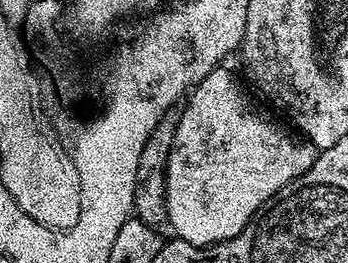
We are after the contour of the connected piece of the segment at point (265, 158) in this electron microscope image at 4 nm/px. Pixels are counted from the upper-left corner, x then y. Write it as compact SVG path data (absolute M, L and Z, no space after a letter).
M218 67L188 94L180 110L172 154L165 169L165 207L167 225L180 240L198 247L230 241L242 233L247 223L267 203L275 191L303 175L315 163L318 148L310 141L288 133L277 121L264 117L245 89L225 70Z

